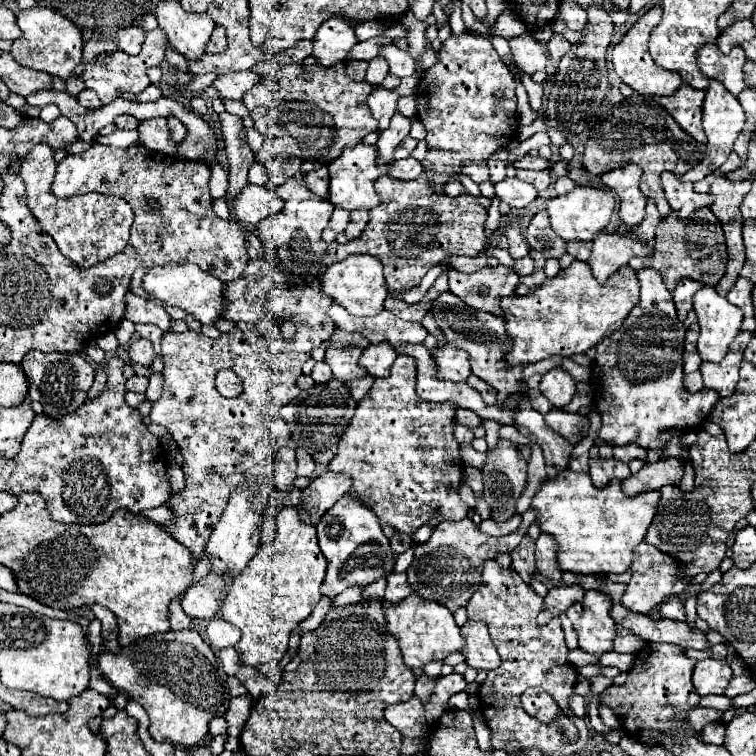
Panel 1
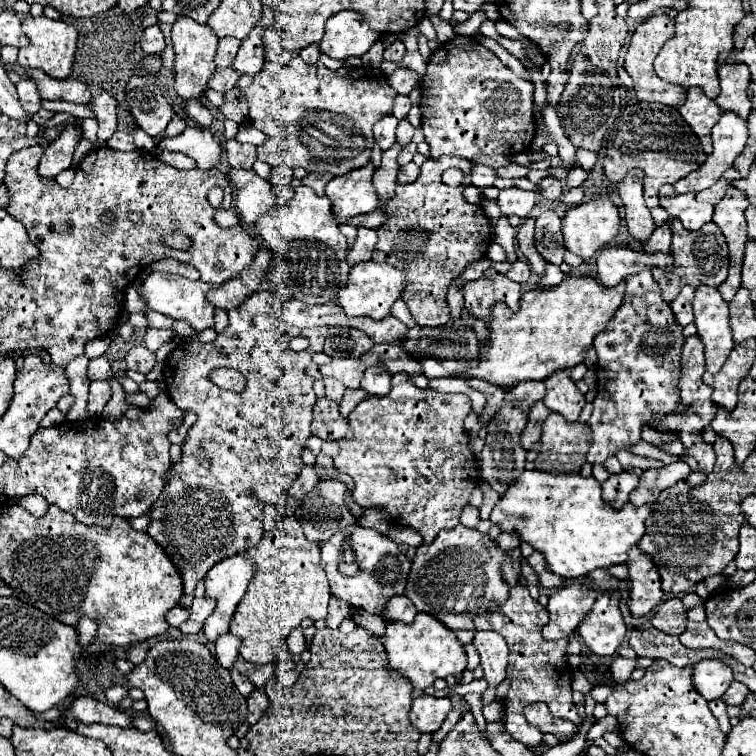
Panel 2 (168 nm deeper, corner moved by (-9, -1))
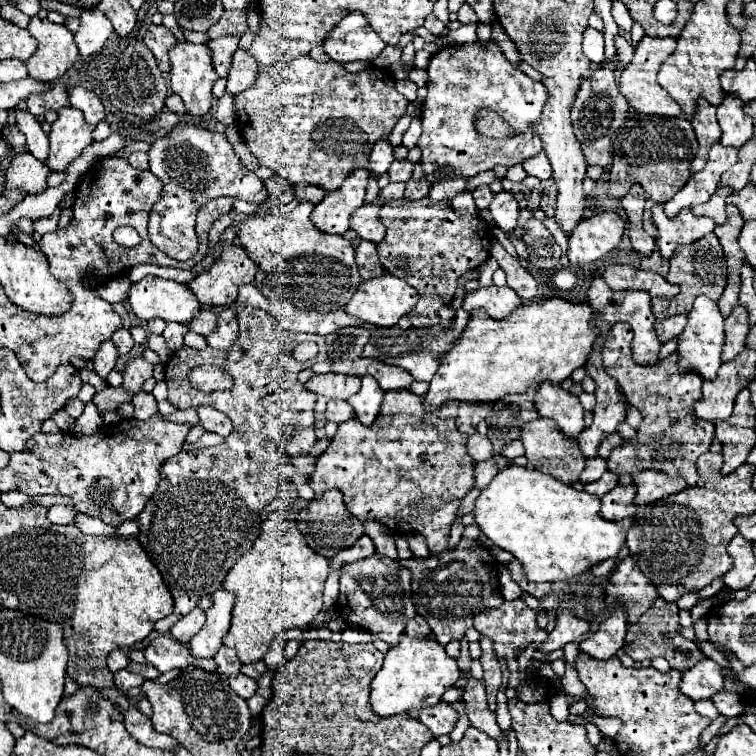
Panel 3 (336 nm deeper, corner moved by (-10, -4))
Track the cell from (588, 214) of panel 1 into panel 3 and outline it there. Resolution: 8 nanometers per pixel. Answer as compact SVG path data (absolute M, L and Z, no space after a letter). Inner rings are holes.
M598 212L582 218L570 234L568 260L570 264L590 264L606 256L618 246L624 234L624 220L616 212Z

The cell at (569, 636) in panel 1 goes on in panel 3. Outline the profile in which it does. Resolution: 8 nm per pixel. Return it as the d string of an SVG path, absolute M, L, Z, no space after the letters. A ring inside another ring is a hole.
M584 712L582 716L589 722L597 726L599 731L604 738L615 738L618 731L622 727L622 722L620 719L615 717L600 717L592 715L589 712Z

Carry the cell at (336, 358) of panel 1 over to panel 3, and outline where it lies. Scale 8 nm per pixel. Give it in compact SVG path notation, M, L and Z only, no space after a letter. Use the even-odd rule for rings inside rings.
M326 372L326 374L316 374L304 386L316 394L326 396L326 398L336 396L336 398L348 400L352 394L356 394L356 390L360 390L360 378L350 376L350 374L342 376L342 374Z

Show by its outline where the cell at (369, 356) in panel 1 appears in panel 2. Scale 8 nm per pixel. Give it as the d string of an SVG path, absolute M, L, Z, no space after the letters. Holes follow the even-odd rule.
M375 365L375 367L365 369L365 375L361 379L363 391L367 391L369 395L375 395L375 397L385 397L389 387L391 387L391 375L387 375L387 371L383 371L383 367Z

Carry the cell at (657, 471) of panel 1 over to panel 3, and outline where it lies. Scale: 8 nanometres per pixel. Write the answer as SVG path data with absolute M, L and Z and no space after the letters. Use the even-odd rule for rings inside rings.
M644 470L634 476L634 484L638 488L634 502L638 506L658 502L674 492L680 492L686 488L684 478L672 478L670 474L658 472L658 470Z

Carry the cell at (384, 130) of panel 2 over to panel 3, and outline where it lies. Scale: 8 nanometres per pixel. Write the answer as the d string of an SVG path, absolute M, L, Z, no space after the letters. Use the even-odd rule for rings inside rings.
M380 138L380 142L376 142L376 146L374 146L372 154L370 154L370 162L368 162L366 170L372 170L374 174L388 172L392 160L394 160L392 144L388 142L388 138Z

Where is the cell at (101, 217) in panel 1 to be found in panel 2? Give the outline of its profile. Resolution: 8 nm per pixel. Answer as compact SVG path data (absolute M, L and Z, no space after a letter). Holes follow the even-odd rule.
M79 121L77 123L65 123L59 137L49 143L45 149L45 157L39 163L39 175L53 179L63 169L69 169L69 163L73 161L73 151L77 143L81 141Z

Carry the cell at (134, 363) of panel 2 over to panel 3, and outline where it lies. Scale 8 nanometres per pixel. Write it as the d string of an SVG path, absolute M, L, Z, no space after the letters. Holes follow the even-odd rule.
M134 358L126 370L124 370L124 388L130 390L130 392L140 392L142 390L142 384L152 376L152 364L146 362L144 358Z

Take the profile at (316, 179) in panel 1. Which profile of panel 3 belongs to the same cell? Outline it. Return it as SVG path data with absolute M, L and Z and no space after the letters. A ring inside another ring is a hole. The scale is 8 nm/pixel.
M300 184L296 188L296 196L300 196L302 200L308 200L312 204L318 204L324 198L326 191L318 186L306 186L306 184Z

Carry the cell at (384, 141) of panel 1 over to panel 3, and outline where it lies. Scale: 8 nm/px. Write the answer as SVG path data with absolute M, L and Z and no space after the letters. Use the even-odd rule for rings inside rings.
M376 198L374 202L364 204L364 206L360 206L360 210L354 212L352 230L356 230L360 238L370 240L370 242L382 242L384 240L386 228L378 216L380 208L382 208L382 202L380 202L380 198Z

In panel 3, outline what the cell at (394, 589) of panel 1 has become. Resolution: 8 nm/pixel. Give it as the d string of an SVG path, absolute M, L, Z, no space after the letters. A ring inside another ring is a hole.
M416 614L416 616L408 618L406 634L408 636L426 636L426 634L432 634L432 632L430 632L430 626L426 624L426 620L420 614Z

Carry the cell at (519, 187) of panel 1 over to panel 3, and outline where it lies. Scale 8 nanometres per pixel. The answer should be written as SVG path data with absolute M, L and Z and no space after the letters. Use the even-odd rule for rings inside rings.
M500 192L494 196L490 204L490 212L494 216L494 222L504 230L512 232L516 228L516 218L520 212L520 204L512 192Z

